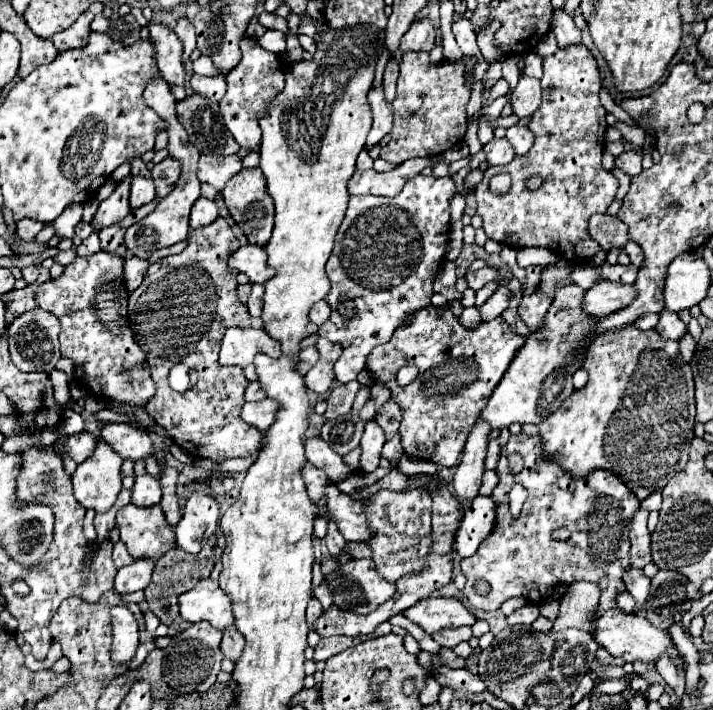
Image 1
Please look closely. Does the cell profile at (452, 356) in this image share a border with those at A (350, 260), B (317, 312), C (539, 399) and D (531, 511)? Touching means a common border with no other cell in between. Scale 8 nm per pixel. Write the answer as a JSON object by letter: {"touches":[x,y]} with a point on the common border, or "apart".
{"A":{"touches":[380,344]},"B":"apart","C":{"touches":[503,374]},"D":"apart"}

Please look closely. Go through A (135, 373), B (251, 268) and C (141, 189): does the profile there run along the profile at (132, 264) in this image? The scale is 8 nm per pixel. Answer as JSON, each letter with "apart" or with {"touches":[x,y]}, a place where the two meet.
{"A":{"touches":[121,278]},"B":"apart","C":"apart"}

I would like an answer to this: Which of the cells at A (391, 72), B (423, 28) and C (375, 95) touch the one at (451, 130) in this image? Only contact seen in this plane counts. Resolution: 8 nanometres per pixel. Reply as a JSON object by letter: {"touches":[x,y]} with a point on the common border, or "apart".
{"A":{"touches":[396,83]},"B":{"touches":[415,51]},"C":{"touches":[392,119]}}

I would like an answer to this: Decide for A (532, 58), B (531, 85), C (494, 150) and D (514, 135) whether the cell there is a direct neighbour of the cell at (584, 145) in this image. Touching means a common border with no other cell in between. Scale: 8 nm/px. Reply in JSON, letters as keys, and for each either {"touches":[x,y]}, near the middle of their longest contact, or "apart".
{"A":{"touches":[541,68]},"B":{"touches":[541,98]},"C":{"touches":[503,165]},"D":{"touches":[533,139]}}

